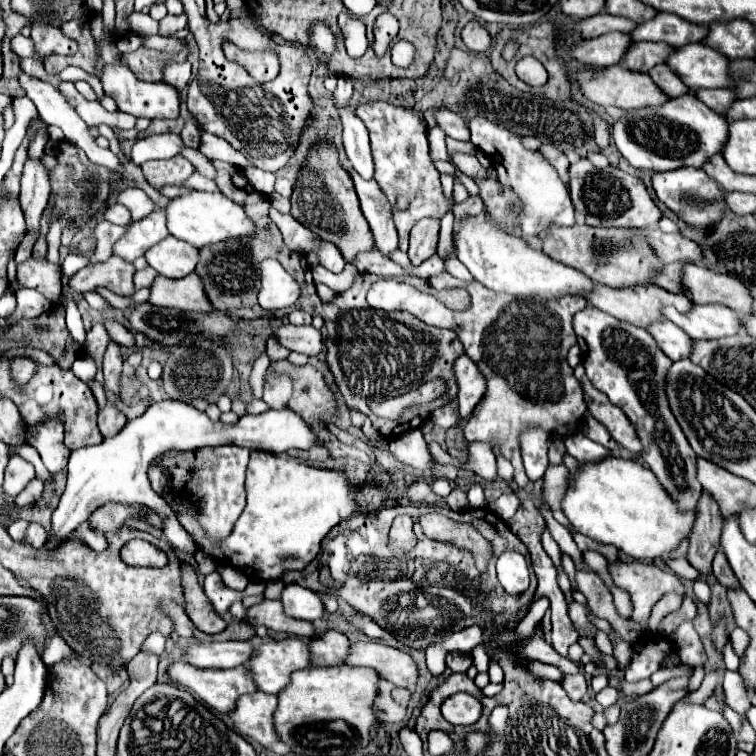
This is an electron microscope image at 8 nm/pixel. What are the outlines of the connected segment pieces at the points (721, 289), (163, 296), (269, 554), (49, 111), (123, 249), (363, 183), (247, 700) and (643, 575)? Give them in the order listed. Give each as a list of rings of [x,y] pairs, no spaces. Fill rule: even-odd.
[[[684,264],[682,282],[688,288],[686,296],[694,304],[724,304],[742,314],[752,312],[752,294],[738,278],[716,274],[696,264]]]
[[[196,272],[180,280],[158,276],[152,284],[148,302],[156,306],[184,310],[184,312],[212,312],[214,310],[208,302],[208,296],[204,294],[204,284],[200,282]]]
[[[253,450],[246,470],[248,504],[234,525],[232,534],[218,548],[212,548],[206,540],[206,534],[198,526],[194,504],[176,498],[172,494],[172,488],[168,488],[170,476],[166,476],[160,468],[154,468],[154,464],[150,466],[148,476],[152,488],[162,494],[172,510],[176,510],[176,516],[186,532],[190,532],[196,542],[200,542],[204,550],[216,560],[244,570],[244,574],[248,574],[248,578],[252,578],[254,582],[280,580],[282,574],[288,570],[304,570],[316,558],[322,538],[336,524],[352,518],[356,512],[366,516],[378,514],[388,500],[386,488],[378,486],[376,482],[352,484],[342,470],[312,468],[290,456],[282,458],[270,452]],[[284,554],[292,554],[298,560],[282,560],[280,556]]]
[[[20,72],[20,74],[18,74],[18,82],[20,82],[20,86],[24,88],[26,96],[28,96],[28,98],[34,102],[34,106],[38,108],[40,118],[42,118],[48,126],[58,126],[58,128],[64,132],[64,136],[66,136],[68,140],[72,140],[76,146],[80,146],[80,148],[86,152],[86,156],[88,156],[94,164],[106,166],[106,168],[110,168],[110,170],[118,170],[121,175],[124,173],[123,166],[120,166],[118,158],[116,158],[110,150],[104,150],[104,148],[98,148],[98,146],[96,146],[96,142],[94,142],[92,134],[88,132],[86,122],[84,122],[84,120],[74,112],[74,108],[70,108],[70,106],[68,106],[68,102],[66,102],[66,100],[64,100],[64,96],[60,94],[60,90],[56,90],[52,84],[42,82],[42,80],[38,80],[38,78],[34,78],[34,76],[30,76],[30,74],[26,74],[26,72]]]
[[[162,208],[150,212],[146,218],[132,222],[128,232],[114,244],[114,254],[134,262],[138,256],[144,256],[156,242],[162,242],[168,236],[166,214]]]
[[[342,160],[342,164],[346,166],[346,170],[350,172],[358,198],[360,198],[360,206],[362,212],[370,224],[370,230],[374,234],[374,242],[376,248],[382,254],[390,254],[392,250],[398,248],[398,234],[392,222],[392,210],[388,206],[388,198],[384,198],[384,192],[380,190],[376,180],[362,180],[348,164],[348,160]]]
[[[254,692],[254,694],[244,694],[236,708],[230,712],[230,718],[234,720],[234,726],[240,736],[244,738],[254,738],[260,742],[264,748],[270,744],[278,742],[272,714],[278,706],[278,698],[272,694],[264,692]]]
[[[618,562],[618,564],[610,564],[608,570],[614,578],[614,584],[630,592],[632,604],[634,604],[632,620],[642,626],[648,622],[652,606],[666,592],[684,594],[684,588],[682,588],[676,574],[664,572],[652,564]]]

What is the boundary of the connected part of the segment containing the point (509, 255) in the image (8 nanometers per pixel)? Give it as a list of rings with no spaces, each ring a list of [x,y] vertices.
[[[484,216],[466,218],[456,224],[454,242],[458,260],[470,270],[470,274],[480,284],[494,292],[514,296],[540,296],[544,300],[552,300],[562,296],[584,296],[594,288],[594,282],[586,274],[548,258],[542,250],[534,250],[524,240],[506,234]]]

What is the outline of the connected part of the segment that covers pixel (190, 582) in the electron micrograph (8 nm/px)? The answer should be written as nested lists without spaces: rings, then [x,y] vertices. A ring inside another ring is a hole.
[[[188,562],[184,566],[184,608],[194,626],[206,634],[218,634],[226,628],[226,622],[214,614],[212,604],[208,602],[202,586],[198,584],[198,576]]]

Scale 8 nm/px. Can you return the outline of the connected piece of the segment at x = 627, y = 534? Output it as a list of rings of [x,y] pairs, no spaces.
[[[610,456],[596,464],[582,464],[574,486],[566,488],[562,510],[570,524],[596,542],[616,546],[636,560],[668,558],[690,536],[698,510],[680,510],[660,486],[652,470],[634,460]]]

